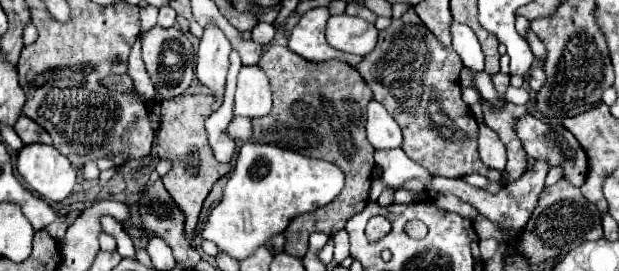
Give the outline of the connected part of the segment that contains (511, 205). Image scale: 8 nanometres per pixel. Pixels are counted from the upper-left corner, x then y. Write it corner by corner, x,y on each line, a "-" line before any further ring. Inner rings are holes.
536,159
534,165
524,173
522,179
518,179
514,185
502,187
502,191
500,191
498,195
490,195
490,193
486,193
486,191
482,191
482,189
478,189
478,187
472,187
472,185
468,185
468,183
464,183
464,181
444,179
444,177
434,177
430,187
432,187
436,193
452,193
452,195
460,197
462,201
474,205
474,207
478,209
478,213
482,213
482,215
488,217
490,221
502,225
502,227
504,227
504,233
508,235
508,239
514,241
514,239
518,237
518,233
522,231
522,225
526,225
530,213
534,211
534,205
536,205
536,201
538,201
538,193
544,189
544,179
546,179
548,171
550,171
550,165
548,165
546,161
542,161
542,159

